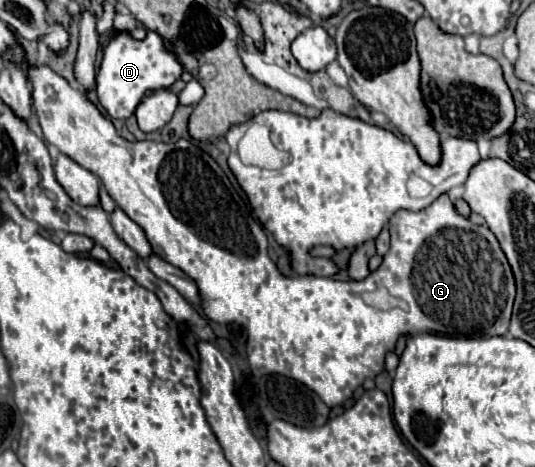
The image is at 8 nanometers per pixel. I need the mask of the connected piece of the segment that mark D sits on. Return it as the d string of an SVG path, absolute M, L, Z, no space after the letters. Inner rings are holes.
M113 32L103 50L103 60L97 72L97 96L111 118L129 118L133 116L147 90L171 86L175 80L181 78L181 72L183 66L163 46L159 34L149 32L147 38L139 42L131 38L129 32Z

